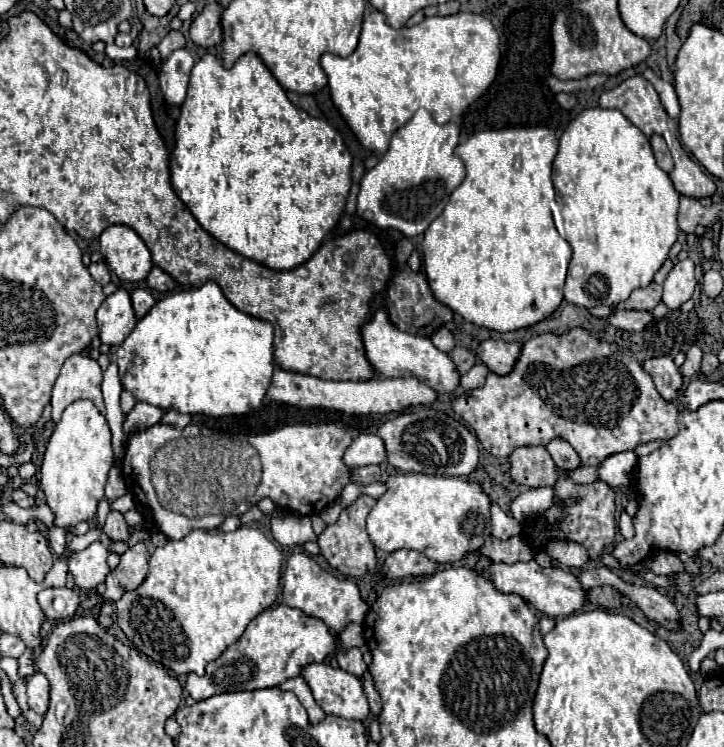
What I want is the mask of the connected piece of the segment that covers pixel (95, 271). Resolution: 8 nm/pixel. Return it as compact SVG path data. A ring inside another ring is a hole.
M95 262L95 264L91 264L91 266L89 266L89 272L91 272L91 276L93 276L101 286L109 284L109 280L111 280L109 268L107 268L105 262Z

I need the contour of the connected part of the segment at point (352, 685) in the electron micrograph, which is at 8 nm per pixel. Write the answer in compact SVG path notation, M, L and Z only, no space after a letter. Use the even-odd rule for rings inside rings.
M311 662L301 668L301 676L309 684L315 702L325 714L341 718L365 720L369 704L361 688L361 680L345 670L335 670L323 662Z

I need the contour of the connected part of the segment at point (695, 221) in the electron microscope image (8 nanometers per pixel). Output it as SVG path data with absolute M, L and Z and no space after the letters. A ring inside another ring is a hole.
M681 196L679 206L679 228L685 234L695 234L695 228L701 224L701 204L695 202L695 198Z

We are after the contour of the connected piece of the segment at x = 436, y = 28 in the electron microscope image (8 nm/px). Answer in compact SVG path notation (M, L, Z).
M371 10L363 20L357 50L347 58L323 54L321 66L329 78L333 104L343 114L361 146L383 154L389 148L393 132L405 126L419 108L429 110L437 124L445 124L453 114L461 114L467 106L481 98L497 78L499 60L499 34L481 14L457 12L453 16L431 16L413 28L395 30L385 24L385 16L381 12Z

